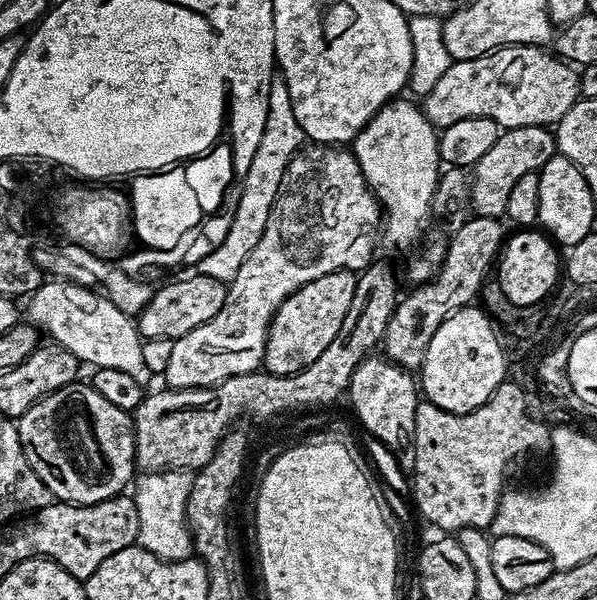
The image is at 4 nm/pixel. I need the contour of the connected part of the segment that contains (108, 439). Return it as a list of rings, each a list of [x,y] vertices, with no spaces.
[[[73,383],[53,393],[47,393],[18,418],[16,430],[22,443],[22,451],[34,467],[38,479],[46,483],[53,498],[60,503],[93,505],[111,497],[121,496],[129,488],[137,472],[135,459],[135,427],[133,414],[114,407],[110,399],[102,399],[90,383]]]

